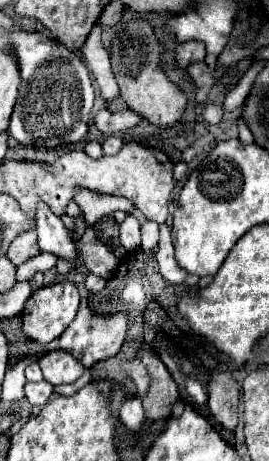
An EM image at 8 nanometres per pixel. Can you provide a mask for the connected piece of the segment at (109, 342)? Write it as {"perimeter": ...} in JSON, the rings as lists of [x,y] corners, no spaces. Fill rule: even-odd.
{"perimeter":[[[82,299],[76,319],[66,329],[66,333],[62,333],[58,347],[68,351],[72,357],[76,357],[84,367],[92,367],[94,363],[106,361],[120,351],[124,337],[126,337],[126,331],[128,331],[128,321],[126,321],[124,313],[116,313],[116,315],[110,315],[110,317],[96,317],[88,309],[88,303]]]}

